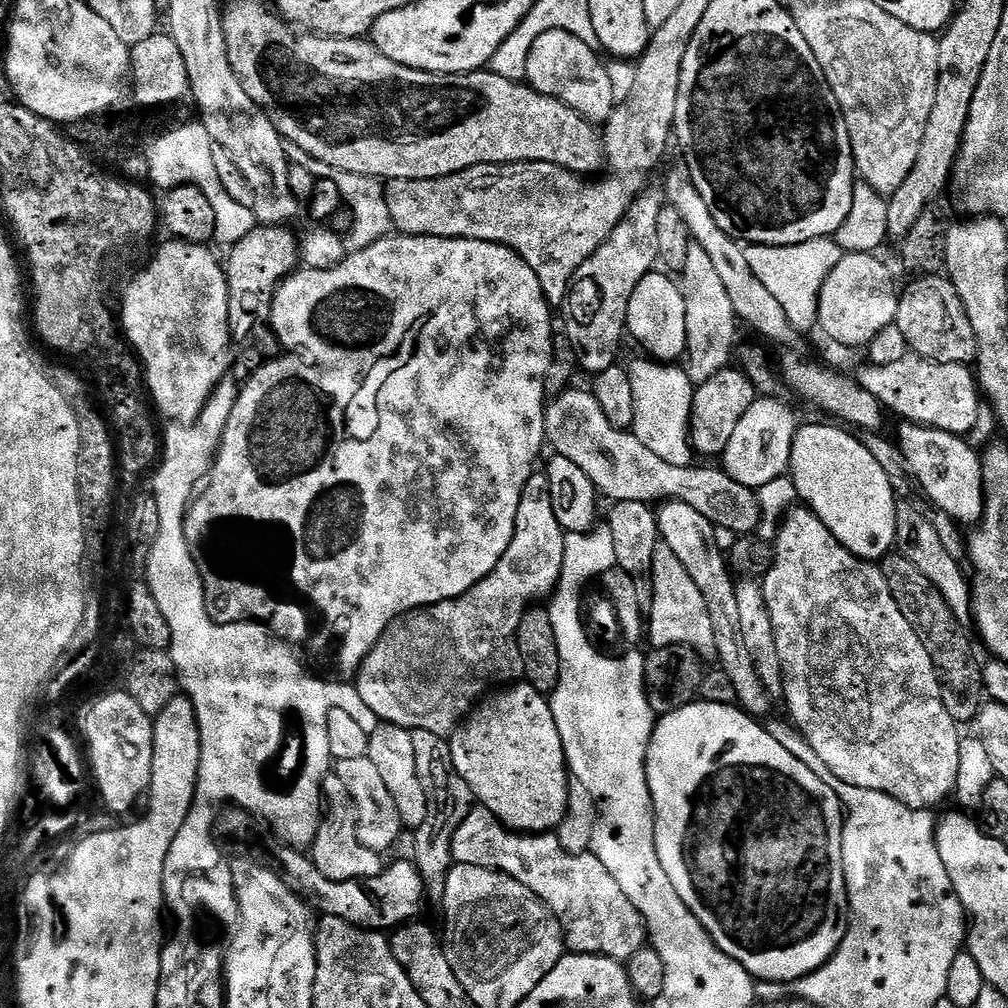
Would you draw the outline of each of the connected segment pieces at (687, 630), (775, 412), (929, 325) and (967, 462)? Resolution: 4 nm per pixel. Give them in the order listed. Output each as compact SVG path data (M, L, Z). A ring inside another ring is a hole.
M661 543L654 554L653 568L651 572L651 582L653 584L653 610L646 620L646 636L650 641L651 647L672 648L675 644L681 644L687 648L693 648L705 661L716 660L716 647L714 646L714 625L710 623L710 610L706 610L706 598L702 598L702 590L694 586L694 578L686 574L686 566L678 562L674 550L670 546Z
M780 398L756 399L750 406L750 410L742 414L742 422L738 422L737 429L730 437L730 442L722 457L723 471L727 472L730 478L734 478L734 482L742 482L742 486L753 490L759 490L767 483L774 482L775 479L783 477L789 471L792 462L792 443L797 431L798 423L796 424L795 414L780 401Z
M947 275L921 276L911 281L908 289L900 292L900 305L896 315L898 330L906 338L909 349L921 360L932 360L936 364L971 365L978 354L978 342L974 338L974 326L970 326L970 318L966 314L966 306L962 306L962 298L958 298L958 290L954 290Z
M904 422L899 426L901 428L898 443L902 454L906 454L908 471L920 483L920 489L923 490L929 502L938 506L938 510L942 510L961 526L979 525L984 518L984 466L981 453L977 449L971 448L963 436L954 436L937 428L924 428L920 424Z

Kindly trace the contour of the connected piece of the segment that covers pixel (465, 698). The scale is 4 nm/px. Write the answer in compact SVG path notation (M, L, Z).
M540 470L533 471L522 490L522 502L518 502L516 533L496 569L481 584L456 600L435 604L431 610L407 612L405 616L399 616L368 651L354 685L362 702L374 712L378 720L412 732L430 730L430 734L448 738L477 707L491 684L511 686L523 681L523 662L516 632L529 607L542 601L540 599L543 596L544 599L551 597L556 591L562 574L565 535L564 527L558 518L554 518L554 502L550 498L547 475Z

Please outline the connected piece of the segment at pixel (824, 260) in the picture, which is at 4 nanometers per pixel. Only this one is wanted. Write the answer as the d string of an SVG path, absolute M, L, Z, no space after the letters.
M823 236L810 242L802 242L794 246L778 246L771 248L765 244L749 244L744 248L746 254L746 263L750 265L750 270L754 270L754 278L774 294L774 299L786 310L786 318L790 318L790 326L794 326L797 332L807 334L807 332L816 332L820 318L820 295L824 290L824 284L831 278L832 272L839 262L846 255L838 245L835 239Z

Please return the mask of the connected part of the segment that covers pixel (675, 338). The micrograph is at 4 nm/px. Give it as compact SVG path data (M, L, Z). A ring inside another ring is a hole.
M650 271L638 286L634 286L634 294L630 294L627 335L631 339L633 336L648 351L645 353L657 362L679 361L676 359L679 356L681 359L688 350L686 302L681 285L671 279L675 280L663 271Z

